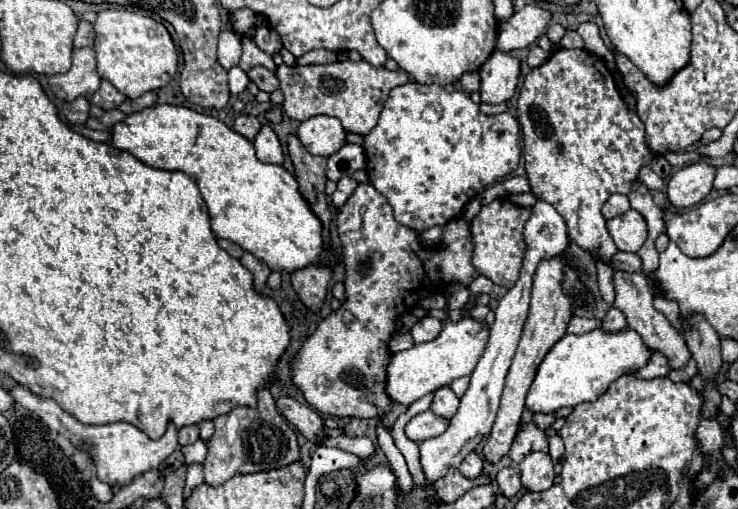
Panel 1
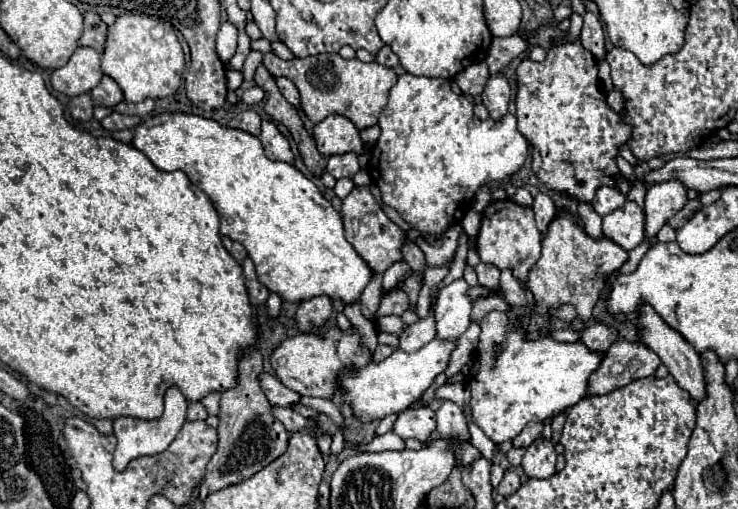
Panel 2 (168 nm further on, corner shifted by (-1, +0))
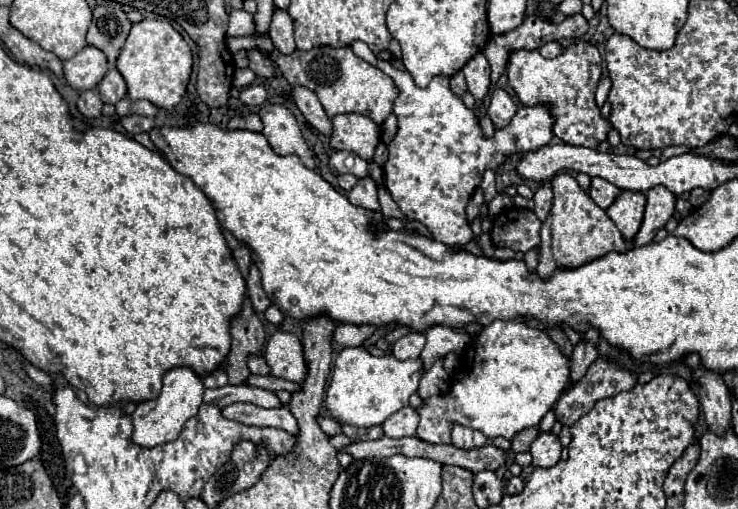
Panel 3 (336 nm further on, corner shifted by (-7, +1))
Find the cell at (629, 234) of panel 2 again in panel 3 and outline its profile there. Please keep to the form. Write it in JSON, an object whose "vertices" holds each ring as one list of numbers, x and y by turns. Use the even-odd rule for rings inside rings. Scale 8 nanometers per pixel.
{"vertices":[[622,191,620,197,606,209,608,217,616,223,628,245,632,245,636,233,640,231,640,225,644,221,644,207,646,207,644,193]]}

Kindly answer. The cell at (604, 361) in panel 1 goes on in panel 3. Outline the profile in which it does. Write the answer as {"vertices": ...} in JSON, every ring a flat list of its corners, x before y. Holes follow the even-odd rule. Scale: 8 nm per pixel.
{"vertices":[[504,319,492,321,482,329,470,353,466,355,468,355,468,375,460,375,456,381,452,381,450,393,430,397,424,401,422,407,416,409,420,411,420,425,418,425,420,439,432,443,450,443,452,423,478,429,488,439,494,437,512,439,516,433,528,427,536,427,542,421,542,417,548,411,552,411,562,393,572,385,570,359,560,353,558,345,548,335,544,335,540,329,524,325,522,321,504,321]]}

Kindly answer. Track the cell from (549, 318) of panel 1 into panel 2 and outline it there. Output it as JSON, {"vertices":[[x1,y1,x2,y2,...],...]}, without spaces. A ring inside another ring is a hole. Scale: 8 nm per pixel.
{"vertices":[[558,210,556,218,550,222,546,234,542,236,542,256,530,268,530,274,528,274,528,286,536,298,532,322,528,328,528,338,542,336,538,330,546,326,548,308,552,306,572,304,576,306,578,318,582,322,588,322,592,316,592,308,604,290,606,276,614,274,626,260,628,260,628,254,622,246,618,246,606,236,590,238,576,224,570,212]]}

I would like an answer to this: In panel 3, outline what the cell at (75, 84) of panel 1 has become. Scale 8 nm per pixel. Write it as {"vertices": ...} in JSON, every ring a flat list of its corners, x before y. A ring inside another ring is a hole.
{"vertices":[[84,47,72,59,64,61,64,77,72,89,86,91,94,89,108,71,108,61,104,53,96,47]]}

